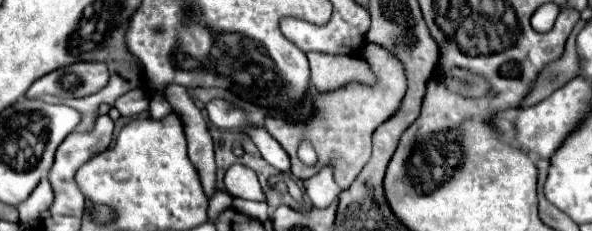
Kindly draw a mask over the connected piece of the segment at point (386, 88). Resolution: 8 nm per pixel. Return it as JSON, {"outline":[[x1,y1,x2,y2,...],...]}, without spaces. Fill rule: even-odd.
{"outline":[[365,44,365,62,371,66,373,74,377,76,377,86,345,86,343,90,337,90,335,94,323,94,315,102,315,116,305,124,291,124,281,118,267,118,265,128,267,132,283,146,283,150,291,158,291,174,299,180,307,180,315,174,319,174,325,166,333,168,333,178,339,188,349,188,351,182,357,178,357,174,363,170,363,166,371,158,371,136,385,120,389,120,395,110,399,108,401,98,407,90,407,78,403,62,393,56,387,48,377,44],[303,140,309,140,317,152,317,164,313,168,307,168,297,158,297,148]]}

